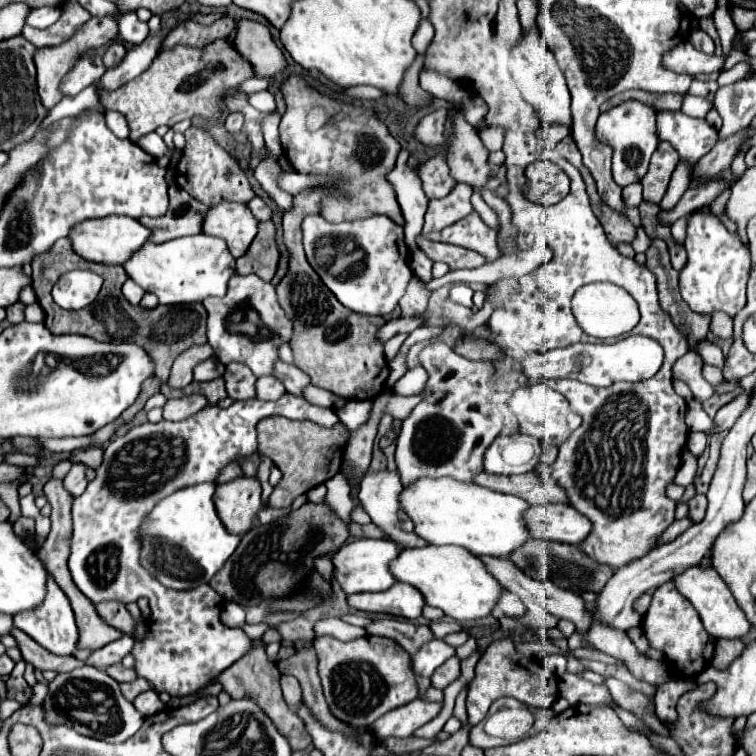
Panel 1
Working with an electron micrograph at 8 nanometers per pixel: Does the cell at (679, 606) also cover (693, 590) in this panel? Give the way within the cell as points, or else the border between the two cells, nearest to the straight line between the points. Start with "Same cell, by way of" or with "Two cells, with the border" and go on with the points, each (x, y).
Two cells, with the border (673, 580), (679, 593), (687, 597), (695, 606), (705, 631), (716, 640)

